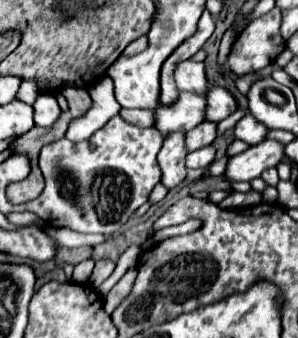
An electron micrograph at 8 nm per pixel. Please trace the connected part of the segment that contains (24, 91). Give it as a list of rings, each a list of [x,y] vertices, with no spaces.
[[[22,82],[22,84],[20,84],[20,90],[16,92],[16,100],[32,104],[36,98],[38,98],[38,88],[36,88],[36,84],[34,84],[34,82]]]

